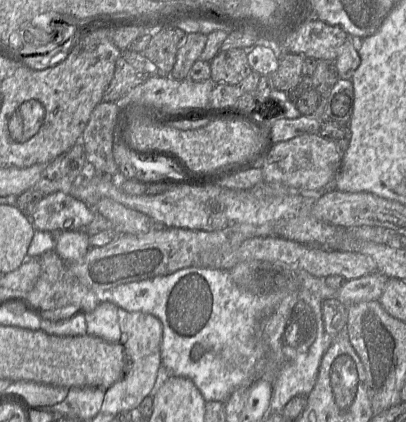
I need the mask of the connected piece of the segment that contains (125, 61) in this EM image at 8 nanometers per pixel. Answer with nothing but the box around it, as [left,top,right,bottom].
[103,49,159,101]

